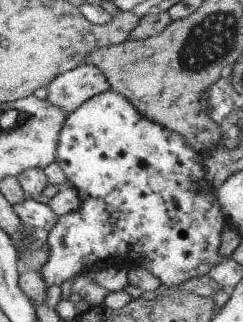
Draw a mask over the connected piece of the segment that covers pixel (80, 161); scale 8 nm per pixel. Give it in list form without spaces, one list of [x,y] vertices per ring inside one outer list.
[[[108,90],[104,93],[98,93],[94,95],[92,99],[84,101],[80,107],[74,109],[66,117],[64,125],[60,127],[58,131],[58,141],[56,141],[56,153],[55,153],[55,162],[58,164],[58,167],[62,169],[67,181],[73,186],[76,190],[77,196],[80,200],[80,207],[76,211],[70,211],[66,215],[57,216],[56,223],[52,225],[52,229],[45,233],[42,237],[46,242],[46,247],[48,247],[48,255],[46,255],[46,261],[44,265],[38,269],[42,281],[46,283],[46,287],[50,285],[61,285],[67,279],[75,278],[77,275],[82,274],[82,267],[88,267],[96,261],[104,261],[105,257],[124,257],[128,253],[136,253],[134,257],[134,263],[138,261],[138,267],[146,269],[148,273],[156,277],[162,287],[174,288],[188,279],[196,279],[197,277],[207,276],[208,271],[212,267],[216,267],[218,263],[224,261],[224,257],[218,255],[218,249],[220,249],[220,234],[225,224],[225,219],[220,213],[220,207],[216,203],[216,189],[204,189],[202,187],[202,165],[200,165],[200,153],[190,149],[184,139],[178,135],[178,133],[172,133],[164,127],[160,127],[158,123],[142,117],[124,97],[118,95],[115,91]]]

